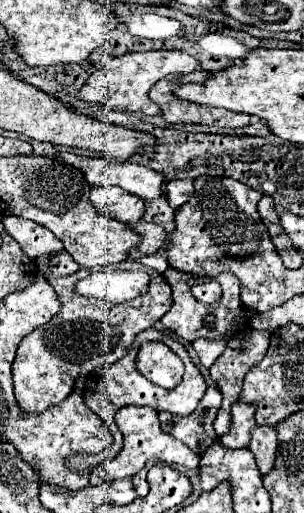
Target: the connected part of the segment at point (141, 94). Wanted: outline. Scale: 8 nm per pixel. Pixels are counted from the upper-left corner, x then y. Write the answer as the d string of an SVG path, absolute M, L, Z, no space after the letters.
M148 50L148 52L130 52L124 56L118 56L118 60L106 62L102 68L98 68L88 82L80 88L78 96L86 102L102 104L112 110L124 110L124 112L142 112L148 116L156 116L160 110L156 104L150 104L148 90L164 76L172 72L194 72L200 68L200 62L182 52L182 50Z

